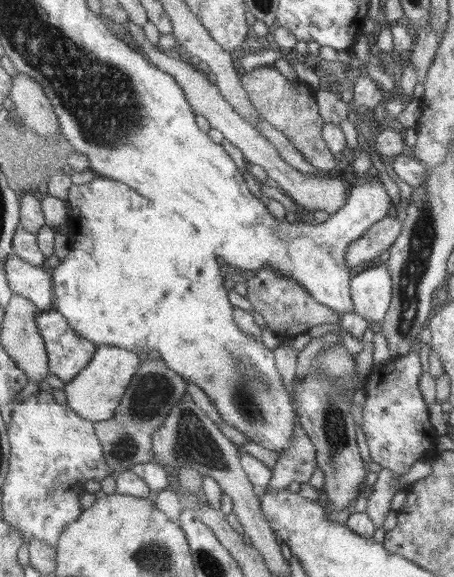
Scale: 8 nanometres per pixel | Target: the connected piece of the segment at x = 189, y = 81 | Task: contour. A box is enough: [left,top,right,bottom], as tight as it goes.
[125,21,348,214]

